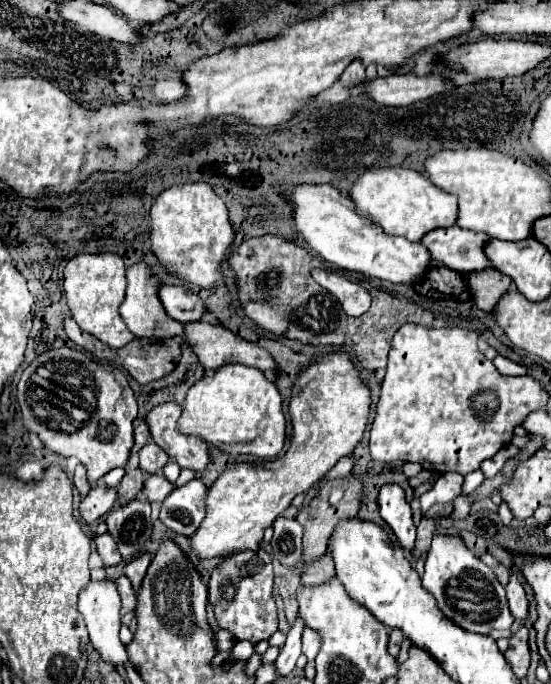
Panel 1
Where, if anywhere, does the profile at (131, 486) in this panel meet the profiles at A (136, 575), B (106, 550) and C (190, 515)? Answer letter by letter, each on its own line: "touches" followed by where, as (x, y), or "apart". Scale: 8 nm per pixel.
A: apart
B: apart
C: apart

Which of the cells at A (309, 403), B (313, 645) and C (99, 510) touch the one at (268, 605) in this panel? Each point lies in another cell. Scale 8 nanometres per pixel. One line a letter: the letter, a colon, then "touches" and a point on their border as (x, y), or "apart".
A: touches (241, 551)
B: apart
C: apart

